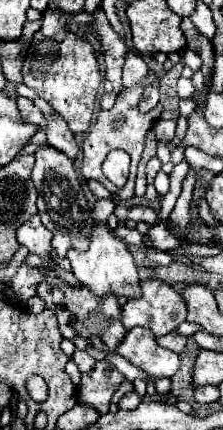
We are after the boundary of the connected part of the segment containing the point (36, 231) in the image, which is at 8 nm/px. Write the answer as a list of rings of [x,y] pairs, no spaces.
[[[35,213],[29,221],[25,221],[19,229],[17,229],[17,241],[21,245],[25,245],[31,253],[37,253],[41,259],[49,259],[45,255],[49,255],[51,249],[51,239],[53,235],[43,227],[39,213]]]

